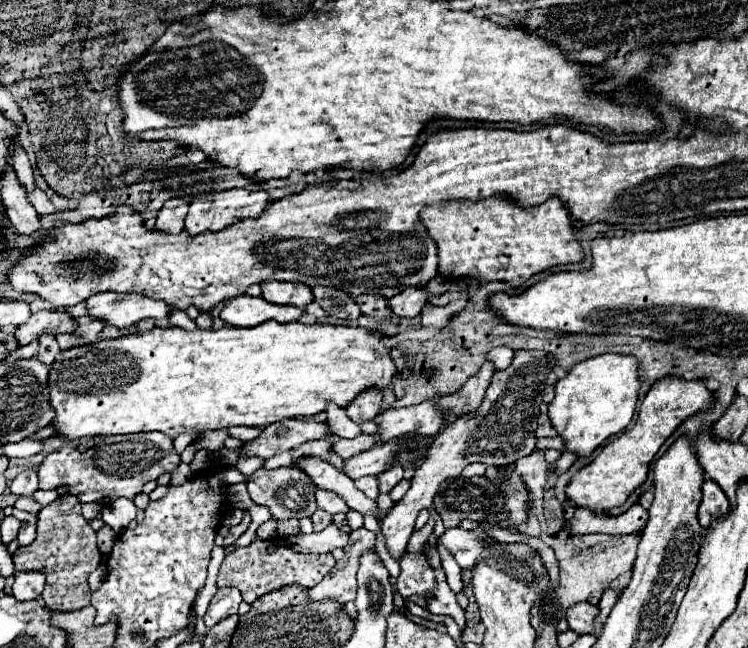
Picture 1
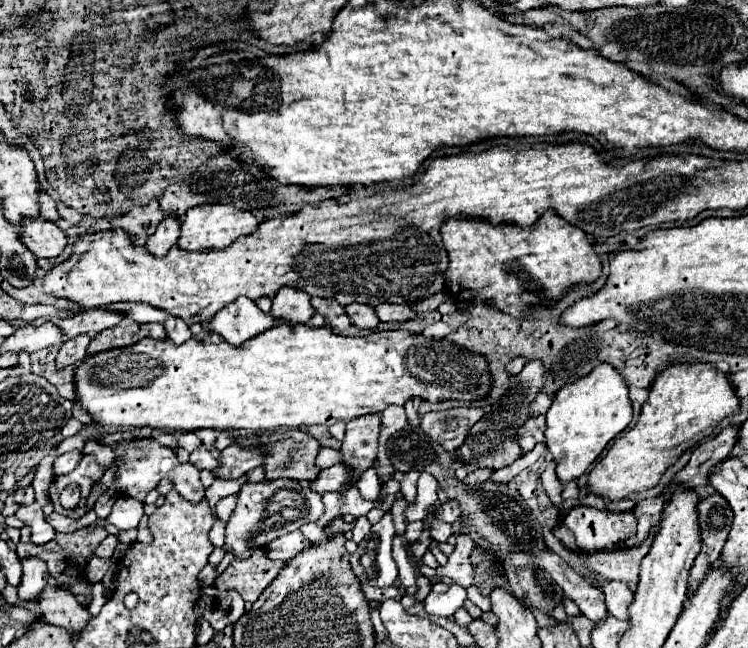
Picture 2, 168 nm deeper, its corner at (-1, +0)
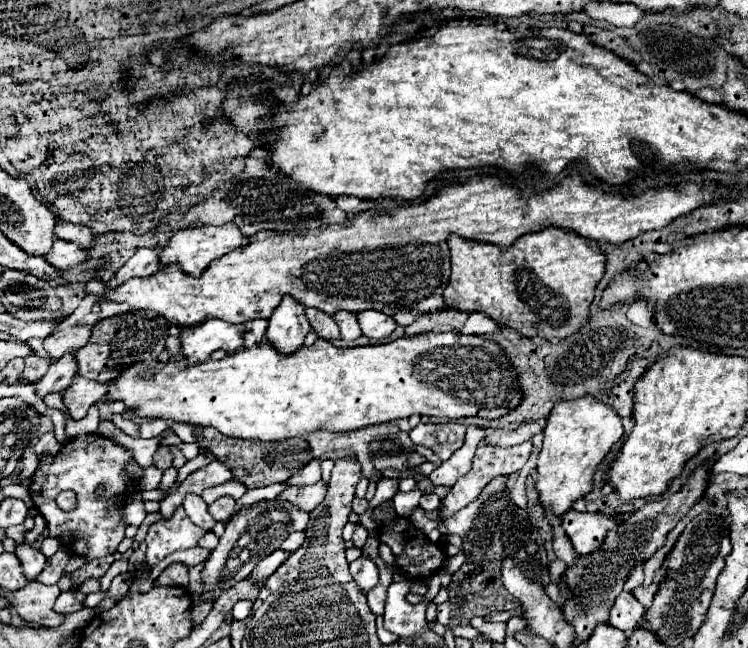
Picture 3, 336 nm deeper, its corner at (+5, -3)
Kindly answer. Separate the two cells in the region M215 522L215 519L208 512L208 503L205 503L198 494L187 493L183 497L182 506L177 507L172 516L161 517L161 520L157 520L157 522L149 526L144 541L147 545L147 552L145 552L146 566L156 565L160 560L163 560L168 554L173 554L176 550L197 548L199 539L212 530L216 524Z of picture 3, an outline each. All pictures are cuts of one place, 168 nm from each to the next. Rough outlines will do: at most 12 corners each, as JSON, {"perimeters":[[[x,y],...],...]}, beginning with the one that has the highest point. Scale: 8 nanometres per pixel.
{"perimeters":[[[187,493],[182,507],[191,522],[206,533],[216,524],[208,503]],[[184,508],[149,526],[146,566],[197,548],[206,531]]]}

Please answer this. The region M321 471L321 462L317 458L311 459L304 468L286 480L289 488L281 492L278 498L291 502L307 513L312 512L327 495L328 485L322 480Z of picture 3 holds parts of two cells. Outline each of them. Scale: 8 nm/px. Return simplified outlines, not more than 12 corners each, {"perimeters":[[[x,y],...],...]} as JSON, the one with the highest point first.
{"perimeters":[[[311,459],[286,480],[289,486],[322,480],[321,462]],[[323,480],[305,486],[289,486],[278,495],[310,513],[324,500]]]}

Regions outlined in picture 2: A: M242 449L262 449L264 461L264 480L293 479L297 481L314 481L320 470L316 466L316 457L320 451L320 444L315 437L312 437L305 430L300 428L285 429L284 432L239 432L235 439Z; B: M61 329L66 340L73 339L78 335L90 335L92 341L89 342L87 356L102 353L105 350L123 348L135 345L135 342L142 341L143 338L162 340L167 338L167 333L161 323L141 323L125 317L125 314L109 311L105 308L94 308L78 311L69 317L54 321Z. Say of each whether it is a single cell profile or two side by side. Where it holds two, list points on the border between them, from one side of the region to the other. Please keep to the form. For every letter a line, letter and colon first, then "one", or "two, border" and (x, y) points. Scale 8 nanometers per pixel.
A: one
B: two, border (124, 316), (119, 322), (101, 330), (92, 338)

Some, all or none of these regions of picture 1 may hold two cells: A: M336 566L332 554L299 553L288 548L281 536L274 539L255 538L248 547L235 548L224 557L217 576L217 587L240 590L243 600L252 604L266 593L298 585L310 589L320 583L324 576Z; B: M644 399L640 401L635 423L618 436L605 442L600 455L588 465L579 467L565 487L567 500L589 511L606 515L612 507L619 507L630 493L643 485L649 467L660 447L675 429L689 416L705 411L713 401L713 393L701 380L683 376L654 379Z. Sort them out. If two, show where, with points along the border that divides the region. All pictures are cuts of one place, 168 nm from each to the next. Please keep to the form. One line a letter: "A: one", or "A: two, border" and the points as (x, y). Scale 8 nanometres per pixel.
A: one
B: one

